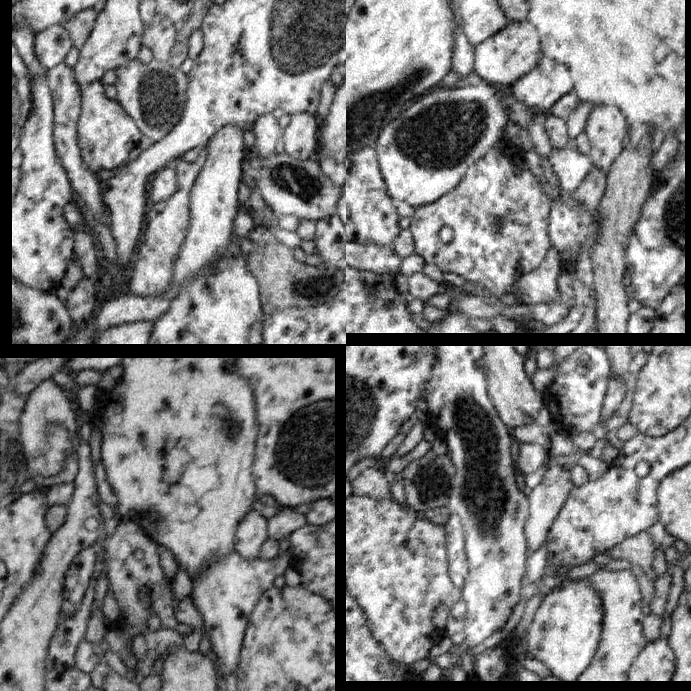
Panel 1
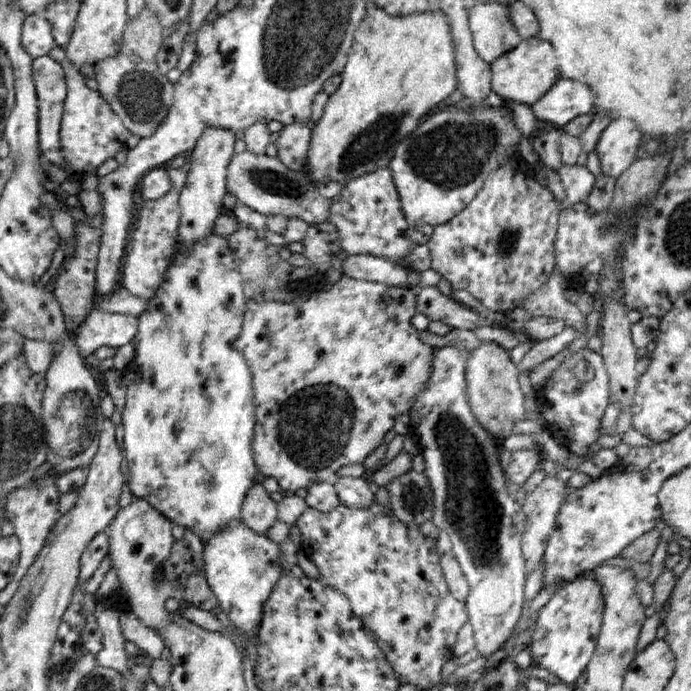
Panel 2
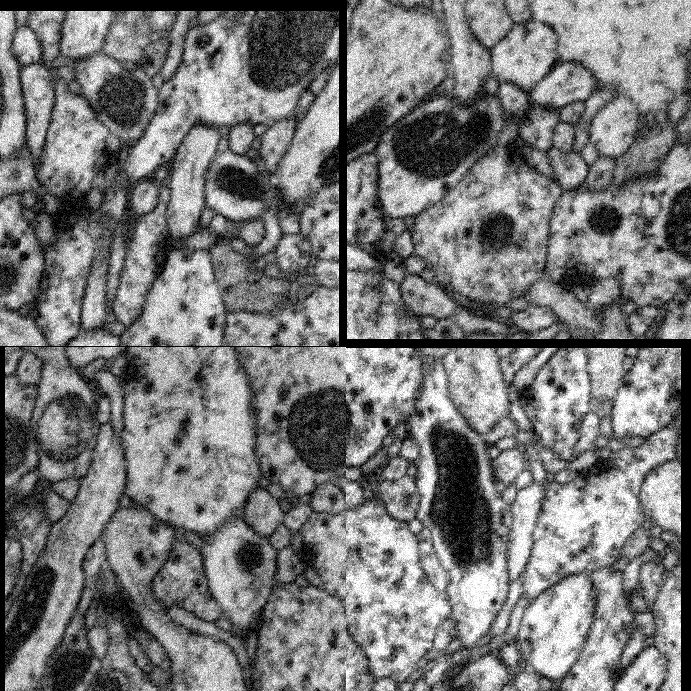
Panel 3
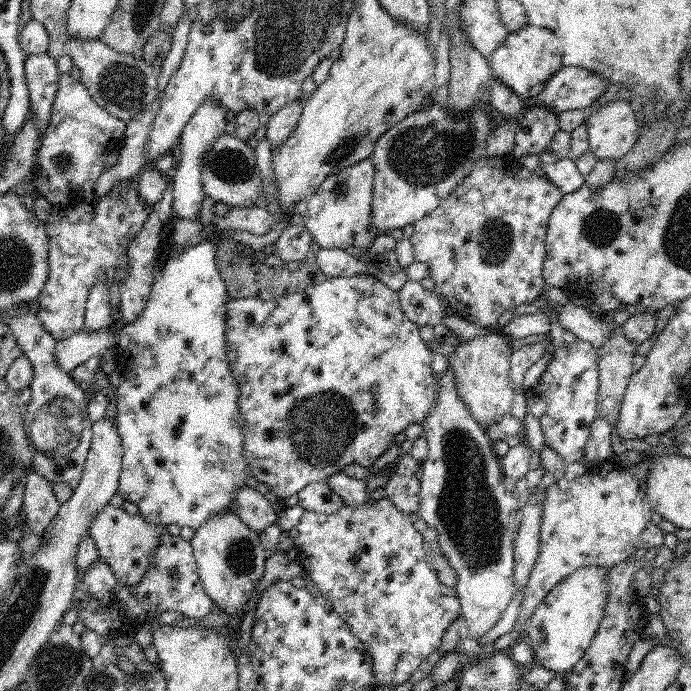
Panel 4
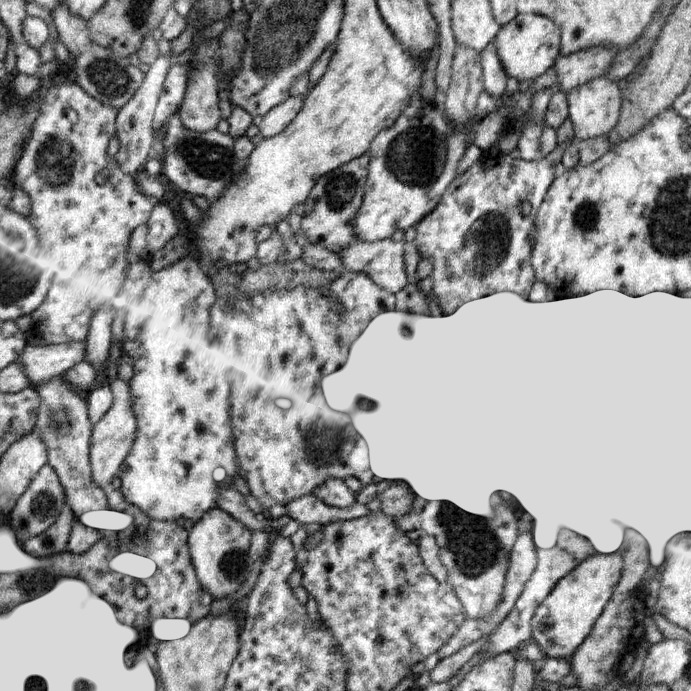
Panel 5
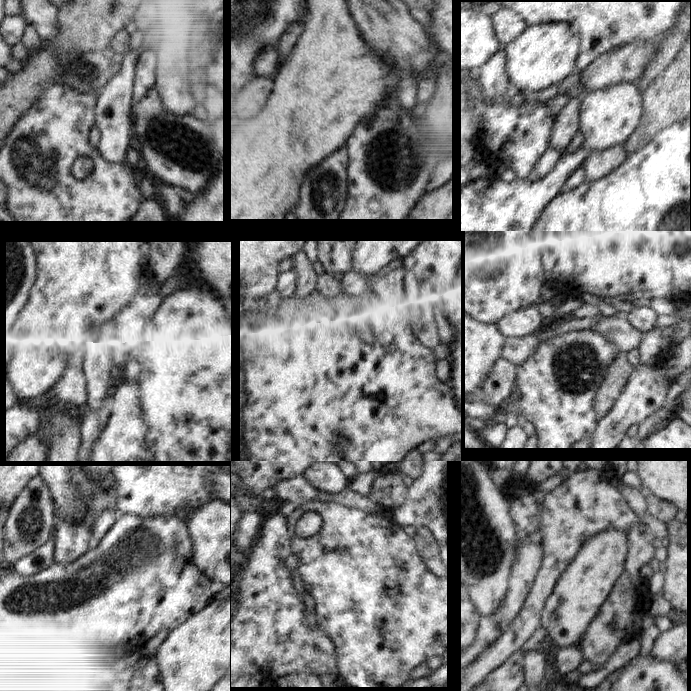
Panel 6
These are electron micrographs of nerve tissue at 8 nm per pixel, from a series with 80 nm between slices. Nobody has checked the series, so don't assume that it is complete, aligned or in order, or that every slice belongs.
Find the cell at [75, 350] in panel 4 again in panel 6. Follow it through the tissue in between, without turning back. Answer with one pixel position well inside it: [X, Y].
[31, 372]

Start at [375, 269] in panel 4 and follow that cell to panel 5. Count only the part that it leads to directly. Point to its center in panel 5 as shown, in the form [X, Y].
[384, 261]

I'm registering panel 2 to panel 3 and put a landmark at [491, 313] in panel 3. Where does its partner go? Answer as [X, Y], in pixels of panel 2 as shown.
[499, 323]

